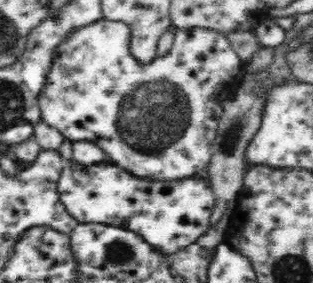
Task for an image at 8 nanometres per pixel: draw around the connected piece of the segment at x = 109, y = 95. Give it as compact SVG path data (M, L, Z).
M102 18L92 25L73 29L67 35L67 39L58 46L58 49L55 49L54 61L50 73L47 75L46 85L38 99L42 121L58 129L65 138L72 142L90 141L95 143L108 157L109 163L115 164L135 177L149 177L149 179L157 179L157 181L175 181L175 179L183 180L187 177L203 175L205 173L204 167L207 167L211 161L212 141L215 139L218 121L223 113L221 101L217 101L217 97L223 92L231 93L233 87L239 84L241 75L245 70L244 63L237 56L229 38L224 33L212 29L189 28L177 29L169 53L163 57L157 56L151 63L143 66L130 53L131 28L129 27L130 25L124 21L110 21L110 19Z

